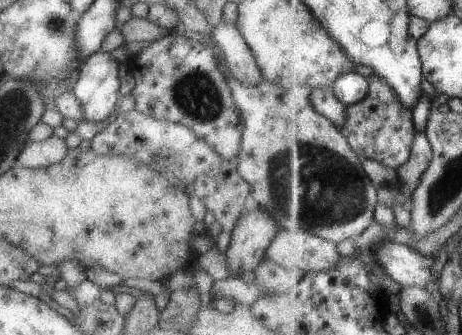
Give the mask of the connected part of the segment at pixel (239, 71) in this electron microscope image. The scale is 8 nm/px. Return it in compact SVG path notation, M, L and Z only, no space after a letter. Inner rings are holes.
M224 21L214 27L211 36L224 52L231 75L242 84L255 87L264 78L254 58L254 53L246 44L237 25Z

